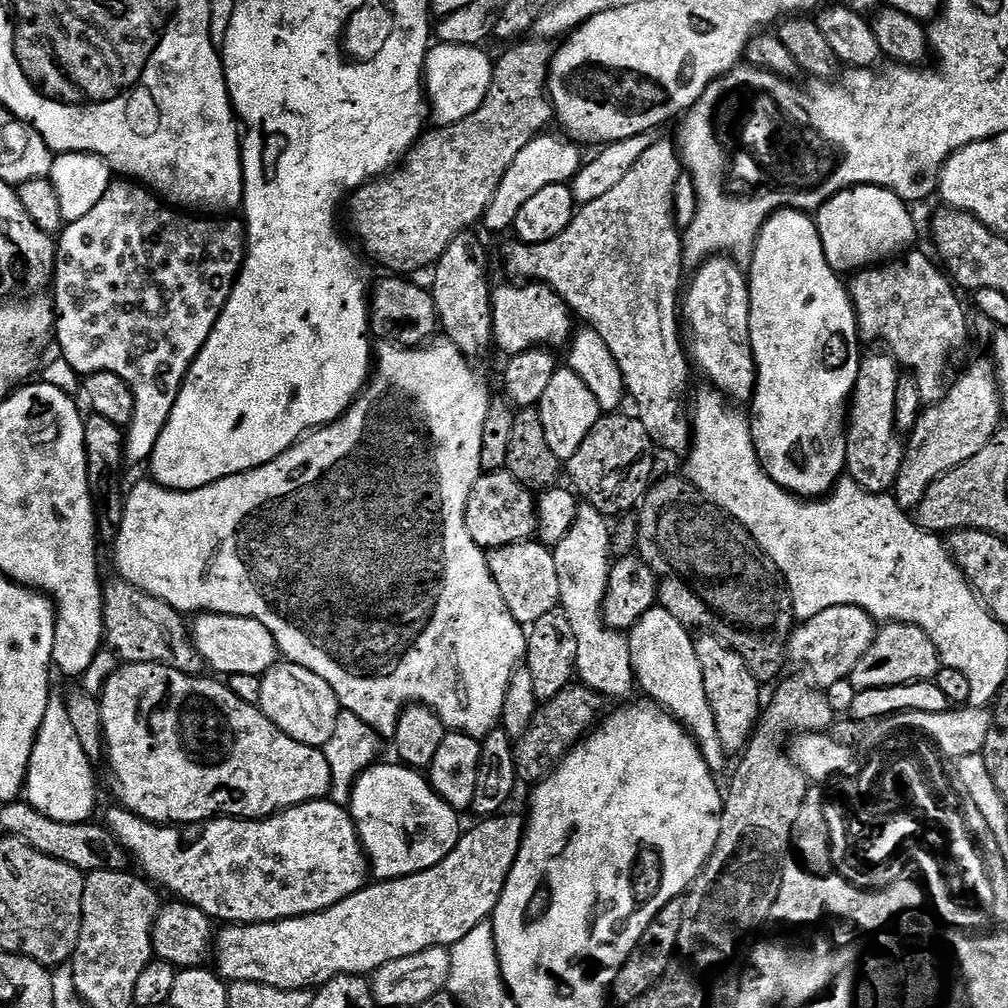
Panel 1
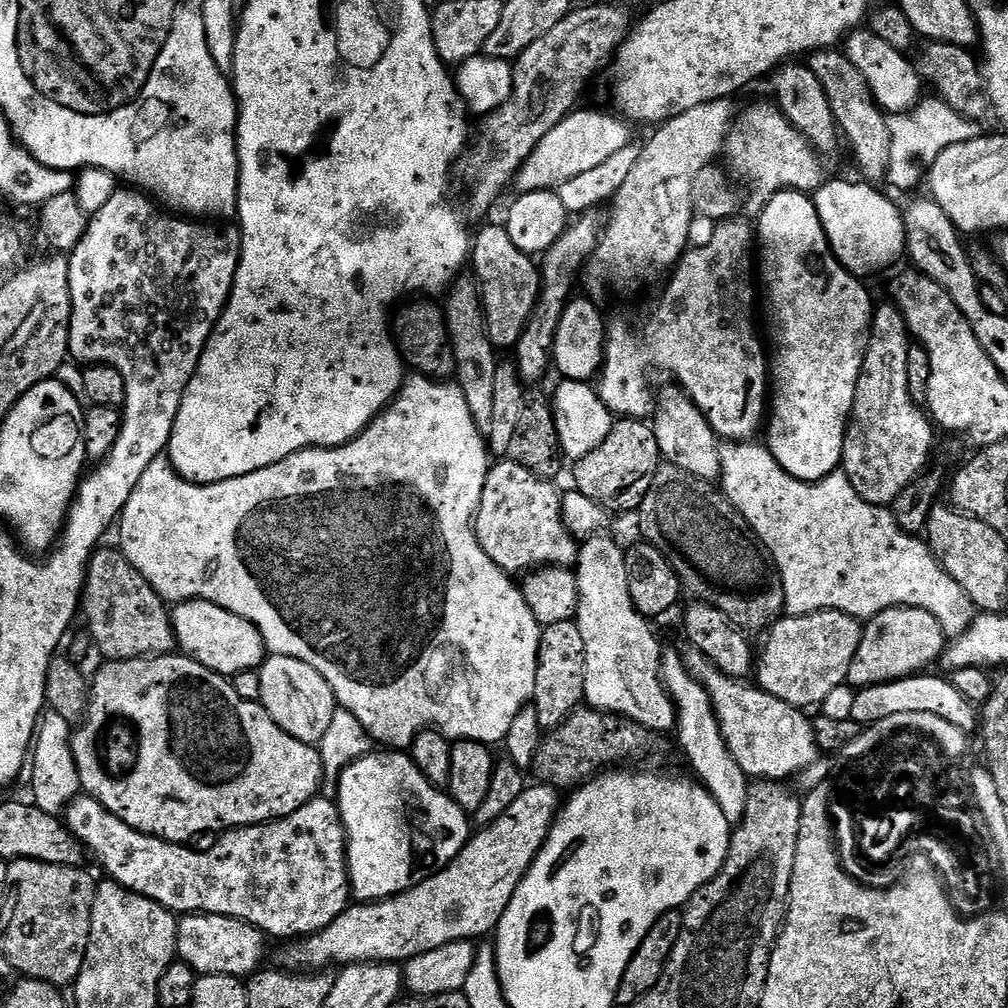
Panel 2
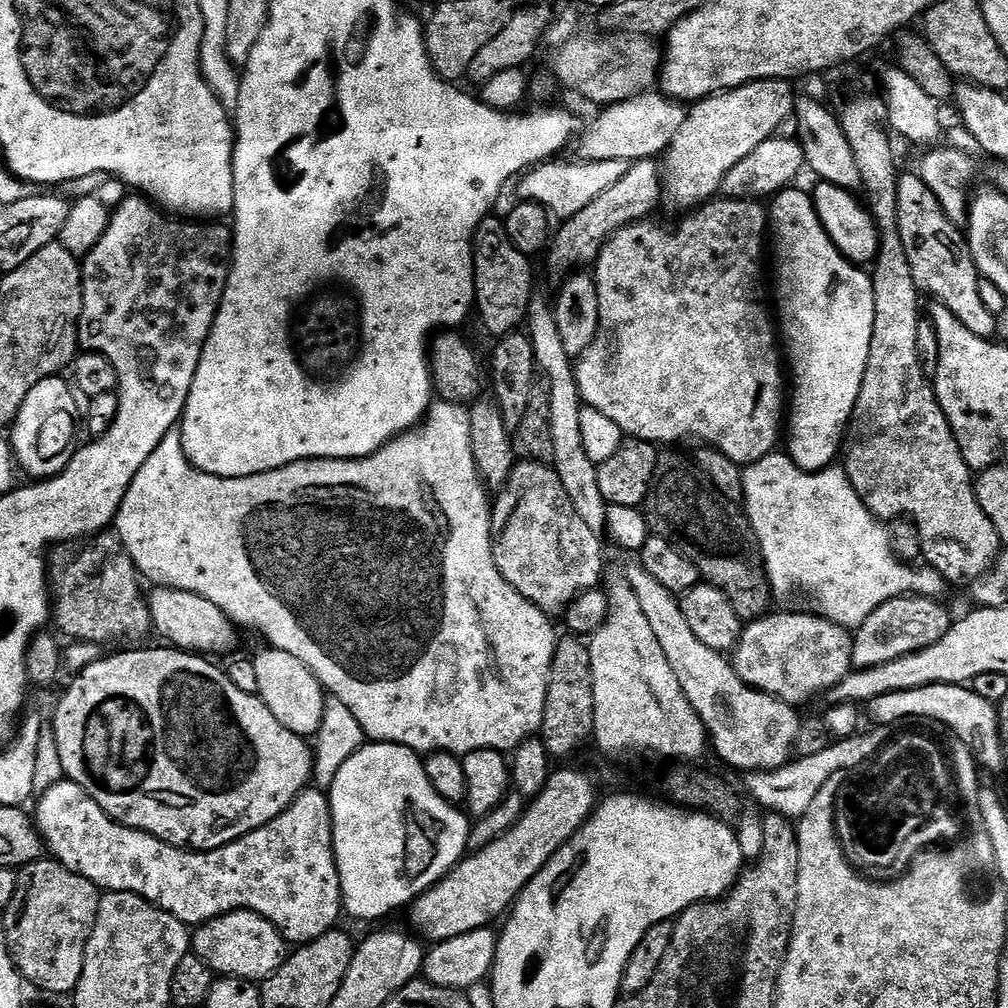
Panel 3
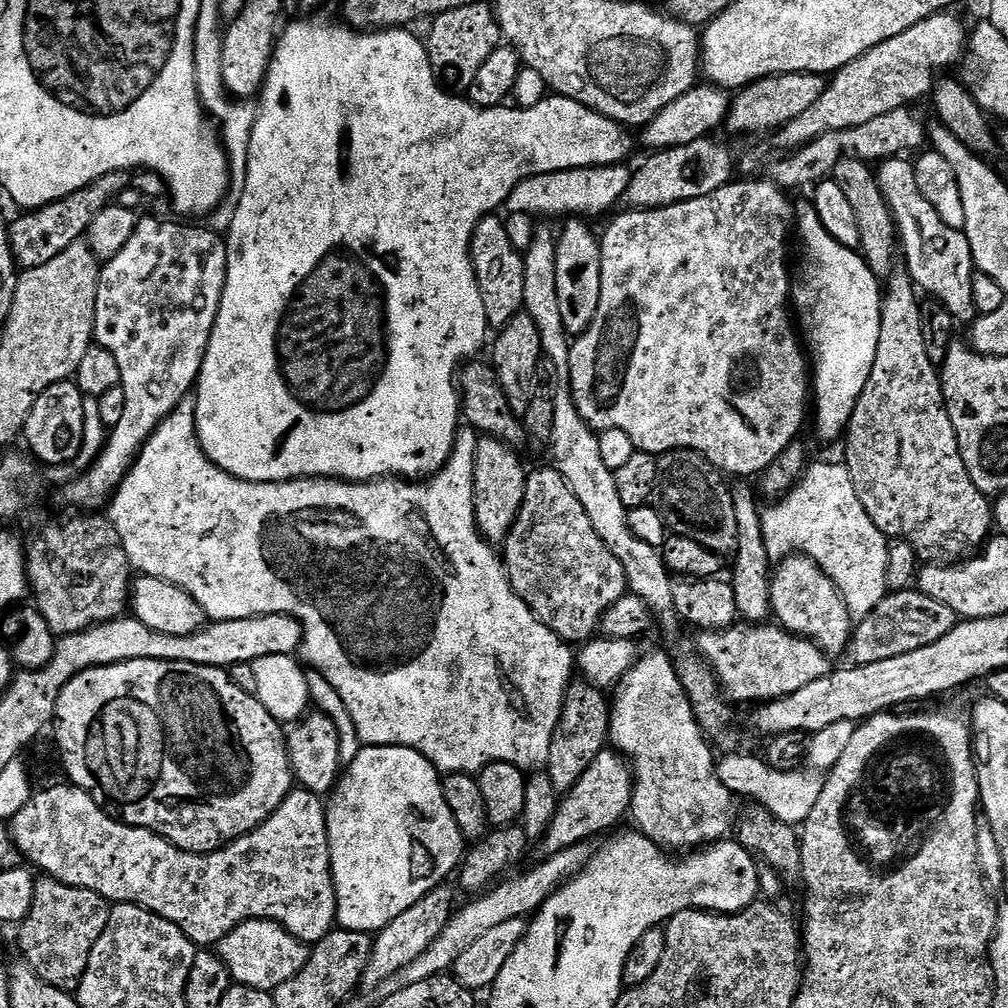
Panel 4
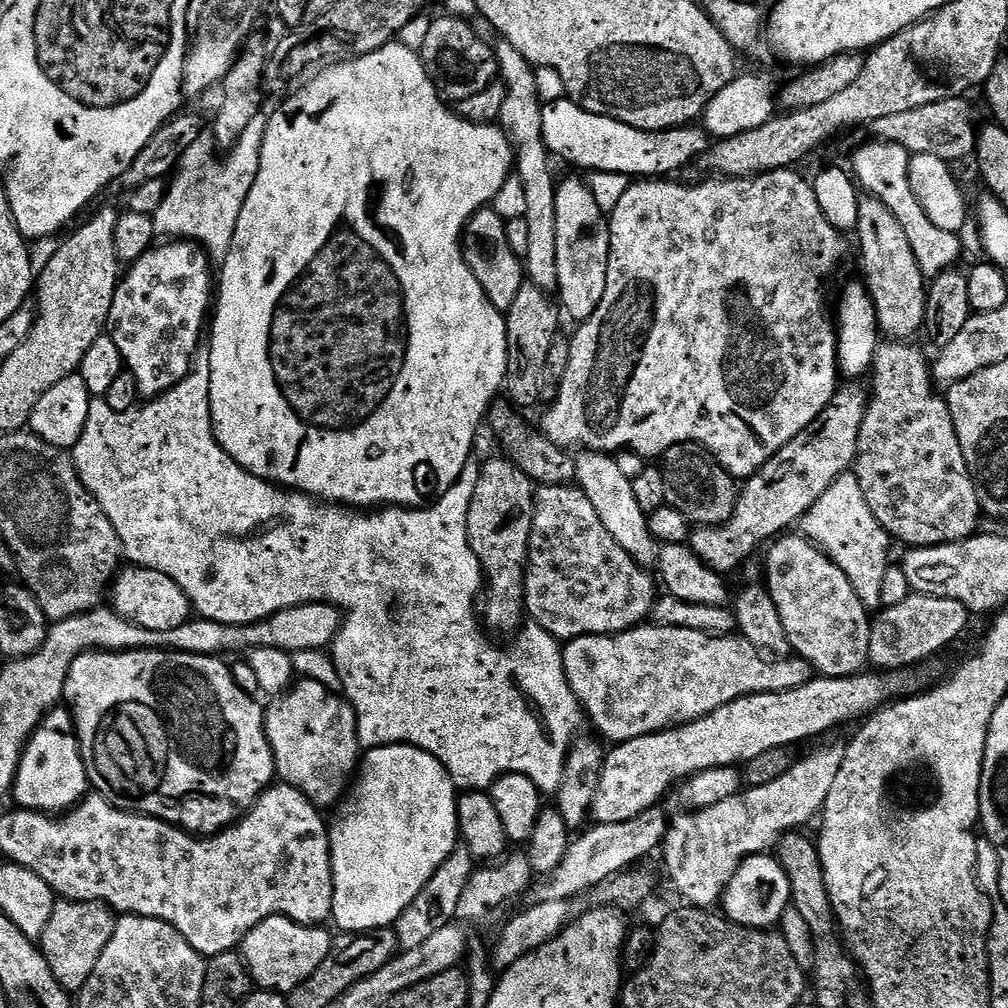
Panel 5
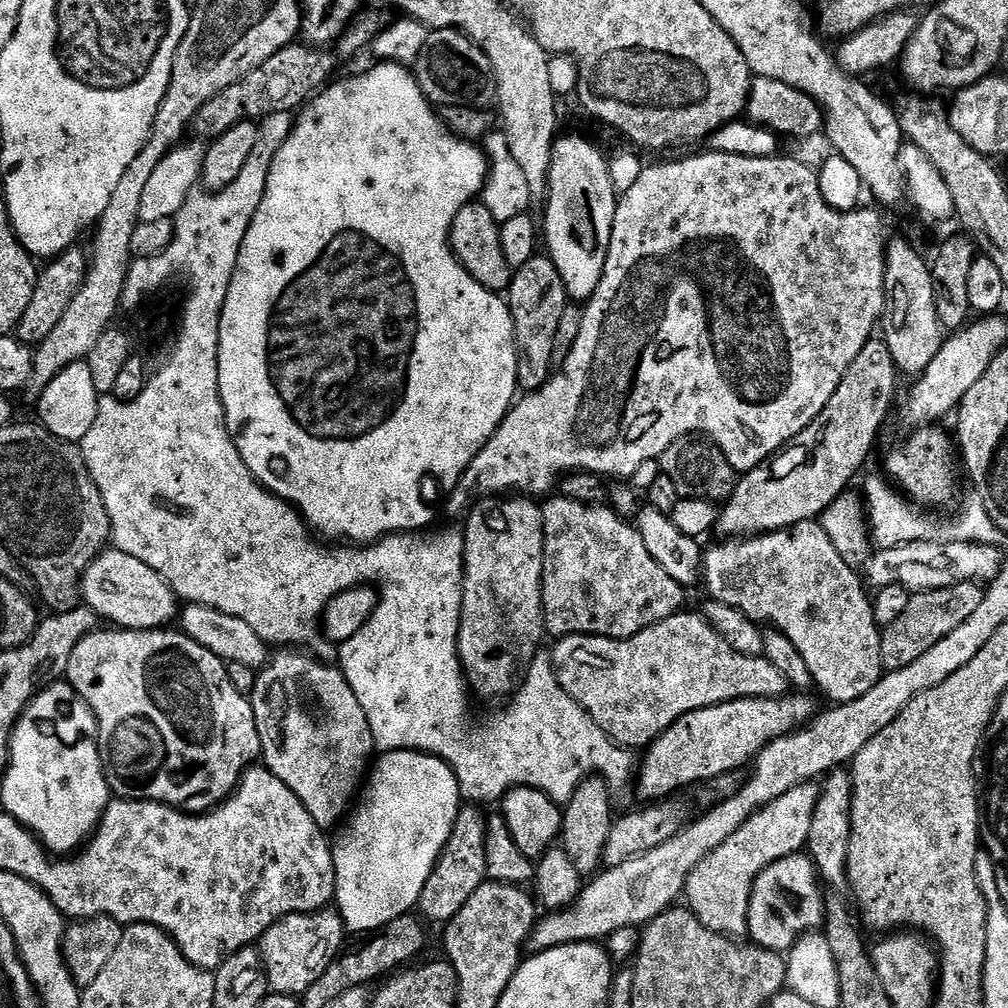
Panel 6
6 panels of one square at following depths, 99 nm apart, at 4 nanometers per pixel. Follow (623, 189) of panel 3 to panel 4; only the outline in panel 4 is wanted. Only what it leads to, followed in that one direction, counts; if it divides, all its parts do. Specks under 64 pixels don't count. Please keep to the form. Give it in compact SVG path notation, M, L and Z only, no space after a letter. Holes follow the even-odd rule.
M712 138L695 140L686 146L665 148L649 155L652 157L633 171L632 181L624 195L627 207L632 210L665 208L694 198L706 198L714 194L714 190L733 183L736 160L726 145L714 141Z

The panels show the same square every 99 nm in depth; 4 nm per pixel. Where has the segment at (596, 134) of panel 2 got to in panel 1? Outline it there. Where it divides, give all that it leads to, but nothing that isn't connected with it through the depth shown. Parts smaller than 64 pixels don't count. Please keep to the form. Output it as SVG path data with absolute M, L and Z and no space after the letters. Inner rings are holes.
M548 135L537 136L530 142L530 146L526 146L526 150L522 150L522 154L518 154L518 158L514 158L514 166L500 183L500 189L496 192L492 205L484 216L483 227L488 227L492 232L504 232L507 228L509 231L515 225L518 210L522 210L522 206L526 206L526 202L530 202L534 194L546 190L546 186L568 184L580 172L581 145L568 138L559 140L556 136Z

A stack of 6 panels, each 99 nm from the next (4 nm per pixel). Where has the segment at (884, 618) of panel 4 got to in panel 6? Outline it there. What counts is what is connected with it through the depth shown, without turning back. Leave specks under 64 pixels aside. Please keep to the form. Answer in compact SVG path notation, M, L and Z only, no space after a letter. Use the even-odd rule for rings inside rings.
M959 584L953 588L915 593L906 606L906 611L881 631L882 662L885 669L893 672L922 658L922 654L926 654L930 646L954 634L954 630L958 630L958 626L962 626L962 622L966 622L966 618L970 618L970 614L974 614L978 606L982 606L983 597L984 588L978 584Z

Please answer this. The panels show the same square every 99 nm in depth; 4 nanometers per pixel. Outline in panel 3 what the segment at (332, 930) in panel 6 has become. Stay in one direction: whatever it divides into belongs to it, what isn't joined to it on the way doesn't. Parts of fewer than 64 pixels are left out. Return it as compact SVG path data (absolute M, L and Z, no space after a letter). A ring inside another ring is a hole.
M247 910L228 912L199 925L191 933L190 948L195 956L202 958L202 962L212 968L213 973L253 982L269 980L290 955L284 935L270 921Z

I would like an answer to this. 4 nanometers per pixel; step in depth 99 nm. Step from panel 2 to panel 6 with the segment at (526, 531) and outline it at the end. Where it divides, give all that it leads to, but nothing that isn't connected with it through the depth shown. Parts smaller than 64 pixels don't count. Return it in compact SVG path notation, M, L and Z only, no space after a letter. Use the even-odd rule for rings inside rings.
M559 494L548 499L542 504L542 606L544 627L551 635L553 632L556 638L609 636L611 640L628 640L685 607L685 585L674 582L654 562L646 542L619 512L600 504L568 500Z

